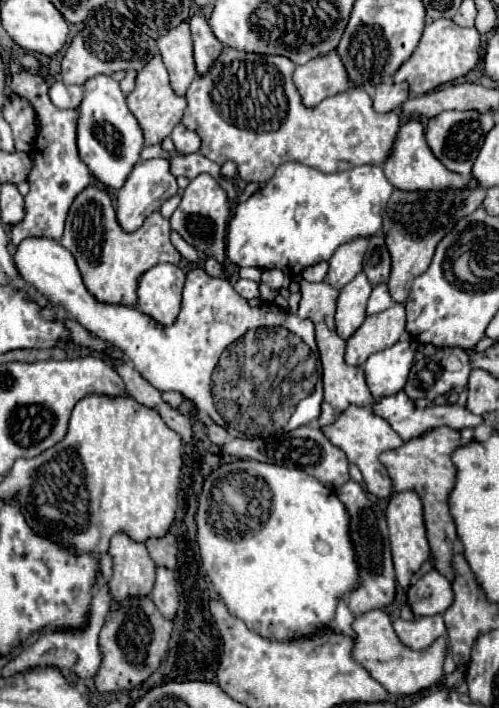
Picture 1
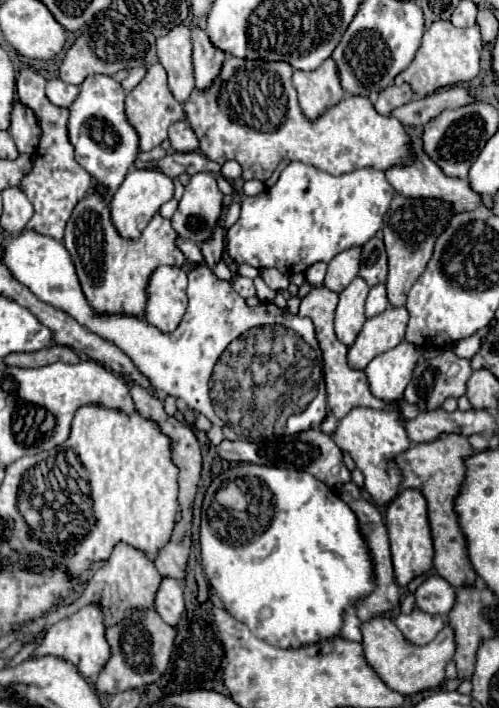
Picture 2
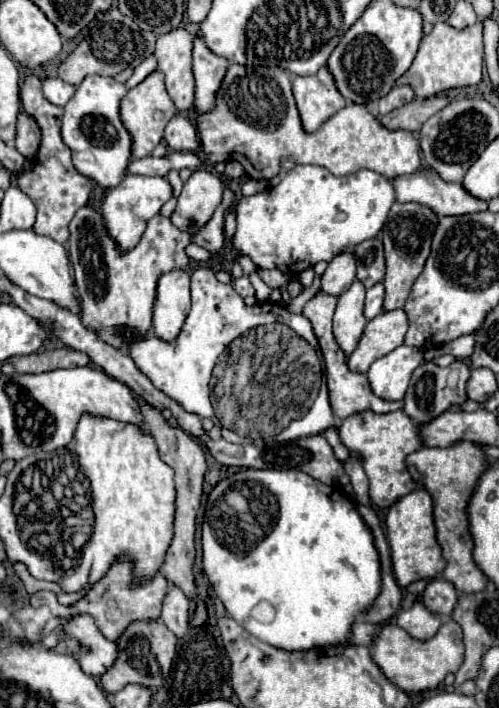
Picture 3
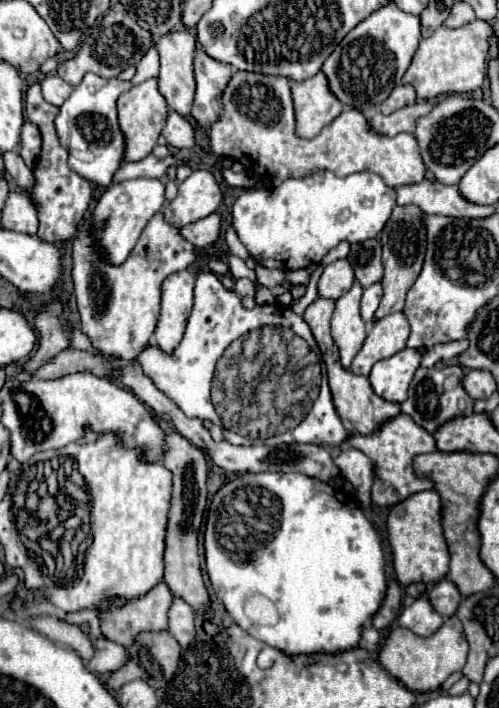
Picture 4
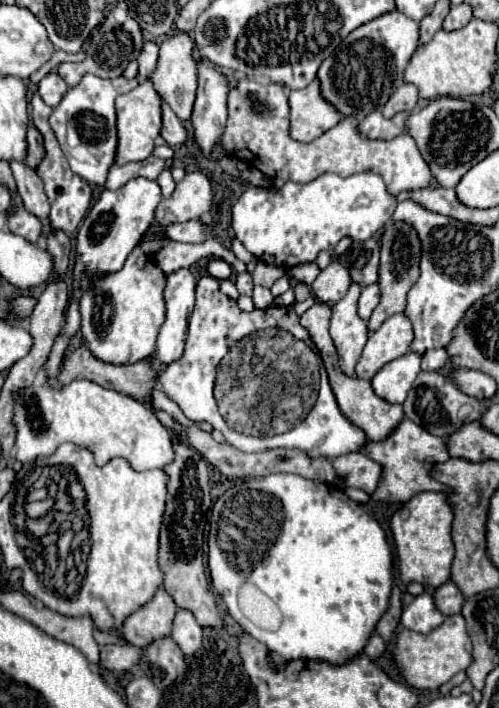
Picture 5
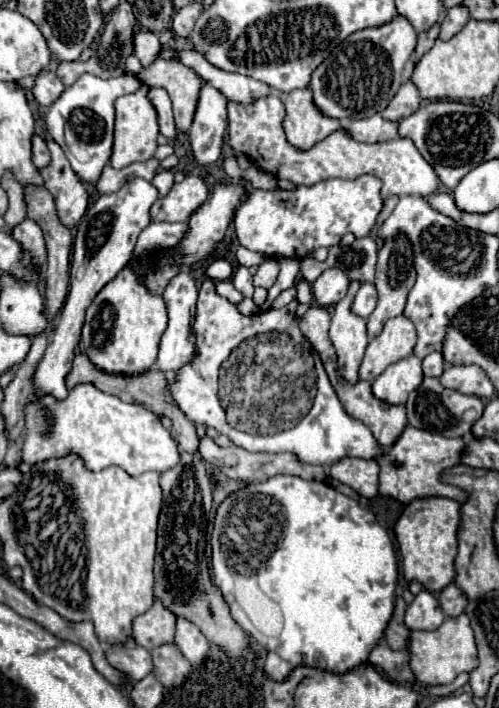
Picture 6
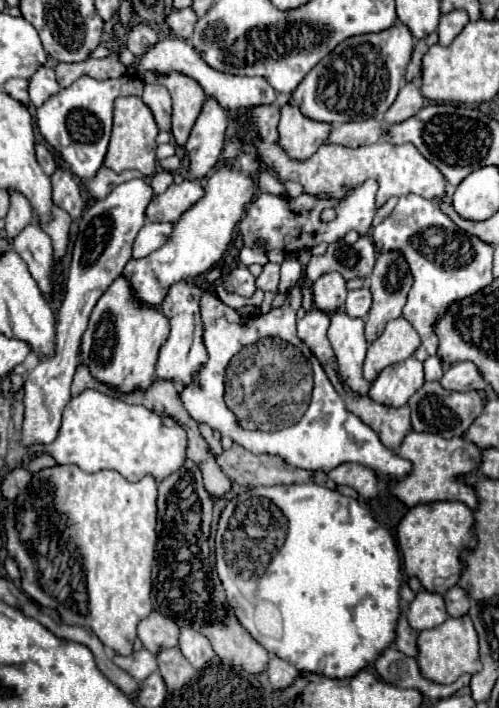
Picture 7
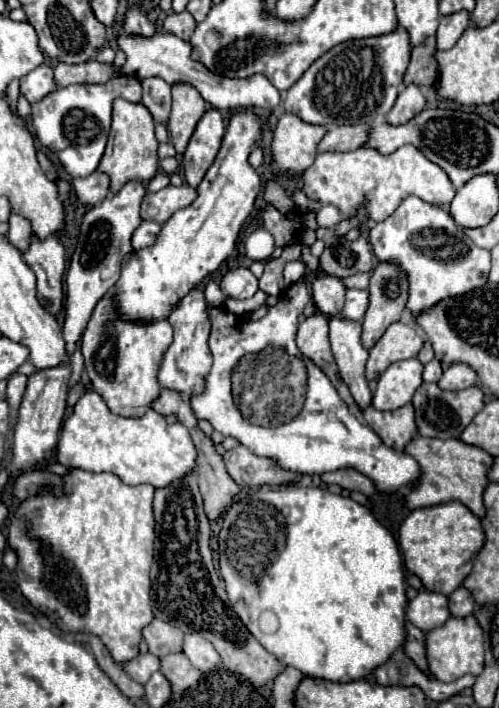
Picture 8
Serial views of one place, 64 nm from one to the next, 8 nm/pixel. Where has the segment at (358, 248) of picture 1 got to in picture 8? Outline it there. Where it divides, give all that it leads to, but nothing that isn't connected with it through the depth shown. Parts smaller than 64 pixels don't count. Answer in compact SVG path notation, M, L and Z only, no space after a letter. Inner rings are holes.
M336 276L318 278L312 284L312 298L320 314L324 316L338 316L344 306L344 284Z

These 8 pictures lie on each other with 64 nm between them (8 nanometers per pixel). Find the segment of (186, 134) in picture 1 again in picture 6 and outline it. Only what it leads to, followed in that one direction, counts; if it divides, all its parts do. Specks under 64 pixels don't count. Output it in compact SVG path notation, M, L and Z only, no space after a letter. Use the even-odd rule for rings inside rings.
M150 88L148 90L148 98L158 114L158 124L160 124L160 132L174 140L176 138L176 126L174 126L174 118L172 118L172 102L170 96L164 88Z

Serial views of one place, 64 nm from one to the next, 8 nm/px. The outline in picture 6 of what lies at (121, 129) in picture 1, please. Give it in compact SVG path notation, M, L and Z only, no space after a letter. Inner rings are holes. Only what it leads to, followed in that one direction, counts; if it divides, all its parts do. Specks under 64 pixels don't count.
M92 74L80 76L68 86L60 98L44 114L46 134L64 150L76 176L84 182L96 182L102 168L108 164L112 154L112 130L114 130L114 100L124 94L132 94L142 86L138 76L122 74L118 78L98 78Z

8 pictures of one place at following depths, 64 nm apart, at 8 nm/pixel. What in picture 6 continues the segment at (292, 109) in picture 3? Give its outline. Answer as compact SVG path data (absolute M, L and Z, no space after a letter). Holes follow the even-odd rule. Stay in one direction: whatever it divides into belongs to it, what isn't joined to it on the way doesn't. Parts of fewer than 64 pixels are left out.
M268 96L252 104L228 104L228 116L228 138L232 150L236 154L246 154L258 168L274 174L276 178L286 178L298 186L314 186L330 178L356 180L364 174L372 174L382 180L382 188L388 192L388 198L406 194L418 194L426 198L440 190L438 174L422 158L412 140L402 138L388 144L360 144L344 134L344 130L338 130L316 144L312 150L300 152L298 148L292 148L284 136L284 104L278 96Z

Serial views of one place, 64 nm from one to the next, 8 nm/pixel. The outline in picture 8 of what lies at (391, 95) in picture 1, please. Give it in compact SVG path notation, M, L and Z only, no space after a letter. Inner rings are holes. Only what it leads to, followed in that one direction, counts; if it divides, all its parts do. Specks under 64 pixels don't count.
M410 84L410 86L402 88L402 92L398 94L394 108L386 114L386 122L392 124L392 126L406 124L416 114L420 114L424 110L424 106L426 106L424 90L416 84Z

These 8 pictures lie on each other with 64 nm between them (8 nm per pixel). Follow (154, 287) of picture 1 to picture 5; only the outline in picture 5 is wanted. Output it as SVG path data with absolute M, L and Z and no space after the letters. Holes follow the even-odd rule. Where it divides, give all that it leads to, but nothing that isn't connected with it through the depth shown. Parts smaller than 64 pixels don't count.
M186 268L176 270L168 276L164 288L166 322L162 324L156 342L156 358L164 366L176 362L184 354L184 344L188 336L188 318L194 308L194 288L196 278Z

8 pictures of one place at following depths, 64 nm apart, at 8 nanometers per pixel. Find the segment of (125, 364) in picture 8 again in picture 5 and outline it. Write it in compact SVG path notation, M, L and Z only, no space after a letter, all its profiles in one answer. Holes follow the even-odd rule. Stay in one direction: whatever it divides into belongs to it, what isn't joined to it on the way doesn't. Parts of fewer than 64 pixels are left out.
M146 232L142 242L130 254L128 266L120 272L96 278L90 290L82 296L82 336L88 350L106 364L136 364L156 356L156 336L166 320L166 306L162 298L166 276L180 268L188 268L204 256L226 260L236 274L246 270L246 264L214 238L208 238L202 244L182 244Z

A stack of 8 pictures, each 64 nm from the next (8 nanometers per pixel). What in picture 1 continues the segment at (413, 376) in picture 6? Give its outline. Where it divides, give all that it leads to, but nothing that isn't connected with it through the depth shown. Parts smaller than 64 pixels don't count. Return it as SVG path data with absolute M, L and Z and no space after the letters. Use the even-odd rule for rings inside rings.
M404 336L392 348L376 352L366 360L364 372L372 396L386 398L386 396L394 396L404 388L416 350L418 344L412 338Z

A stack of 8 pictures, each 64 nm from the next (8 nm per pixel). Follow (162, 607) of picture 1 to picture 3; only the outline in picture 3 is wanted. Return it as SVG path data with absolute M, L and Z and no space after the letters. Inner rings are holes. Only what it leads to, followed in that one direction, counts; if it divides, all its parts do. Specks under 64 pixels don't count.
M170 586L168 596L164 598L164 608L162 608L162 622L178 636L184 638L188 632L188 598L184 592L180 592L176 586Z

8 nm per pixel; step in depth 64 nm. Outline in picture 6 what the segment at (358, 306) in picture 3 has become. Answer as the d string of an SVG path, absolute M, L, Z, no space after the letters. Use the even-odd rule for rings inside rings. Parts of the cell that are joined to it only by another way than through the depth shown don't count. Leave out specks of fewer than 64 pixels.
M352 280L346 298L340 300L332 310L332 326L330 326L330 340L338 354L338 370L342 378L348 380L350 384L356 384L360 380L358 368L368 344L364 318L358 318L350 312L352 296L356 296L358 288L360 282Z

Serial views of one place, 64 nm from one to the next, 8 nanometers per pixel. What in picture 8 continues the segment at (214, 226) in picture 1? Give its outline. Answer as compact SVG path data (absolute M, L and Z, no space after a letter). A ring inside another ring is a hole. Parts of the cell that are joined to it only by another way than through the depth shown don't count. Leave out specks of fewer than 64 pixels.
M188 184L178 188L166 186L154 194L148 192L142 200L142 210L140 210L142 220L154 220L164 224L164 220L168 220L174 212L192 204L194 198L196 198L196 190L188 188Z

